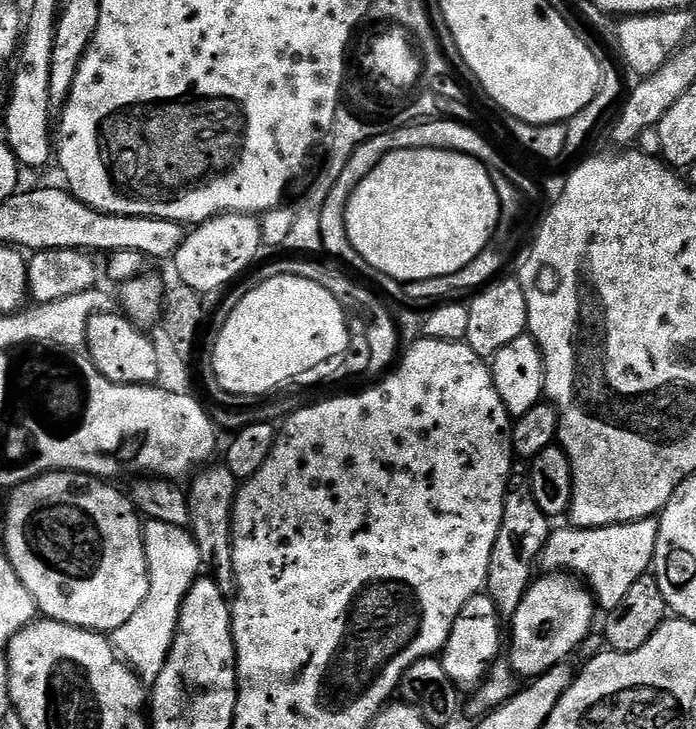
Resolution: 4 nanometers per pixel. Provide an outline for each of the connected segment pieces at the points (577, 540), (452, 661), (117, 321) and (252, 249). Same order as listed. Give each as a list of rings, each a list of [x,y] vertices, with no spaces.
[[[659,519],[635,520],[625,524],[615,524],[605,528],[574,528],[565,526],[551,533],[542,550],[538,564],[548,574],[571,574],[579,578],[592,593],[597,605],[601,609],[611,610],[626,598],[626,593],[638,578],[649,575],[654,558],[654,550],[658,546],[658,530],[660,529]]]
[[[487,594],[470,598],[470,602],[466,602],[466,606],[462,606],[458,618],[454,618],[450,638],[445,642],[439,659],[446,674],[450,674],[450,678],[456,683],[457,688],[475,689],[489,675],[492,665],[501,655],[500,623],[502,623],[500,611]]]
[[[119,311],[95,312],[88,323],[87,355],[110,382],[156,384],[160,376],[160,352],[155,342],[144,332],[147,331],[143,327],[137,326]]]
[[[225,212],[222,216],[211,216],[210,219],[203,220],[201,224],[195,225],[185,235],[182,246],[178,246],[176,251],[174,265],[176,264],[176,272],[180,275],[177,276],[179,283],[190,286],[195,292],[201,294],[216,291],[219,293],[221,290],[227,289],[237,278],[243,277],[247,273],[244,271],[255,262],[259,252],[262,252],[259,219],[246,212]]]

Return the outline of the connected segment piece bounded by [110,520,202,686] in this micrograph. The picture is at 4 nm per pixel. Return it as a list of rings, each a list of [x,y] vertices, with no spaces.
[[[148,520],[142,531],[148,563],[146,598],[142,598],[138,610],[134,610],[134,614],[130,614],[130,618],[110,634],[110,639],[120,659],[145,685],[151,686],[156,683],[158,674],[162,674],[162,666],[168,660],[178,630],[182,602],[190,586],[201,575],[202,565],[196,539],[187,527]]]

